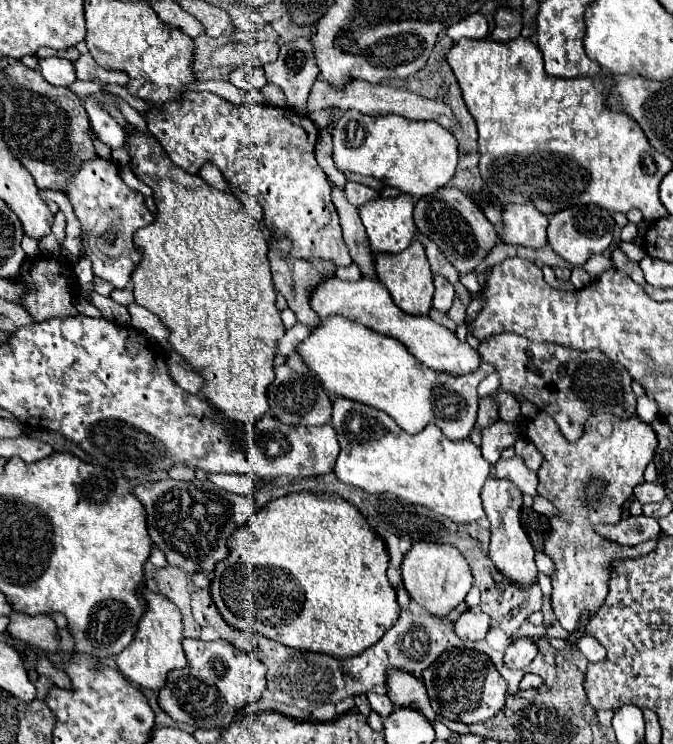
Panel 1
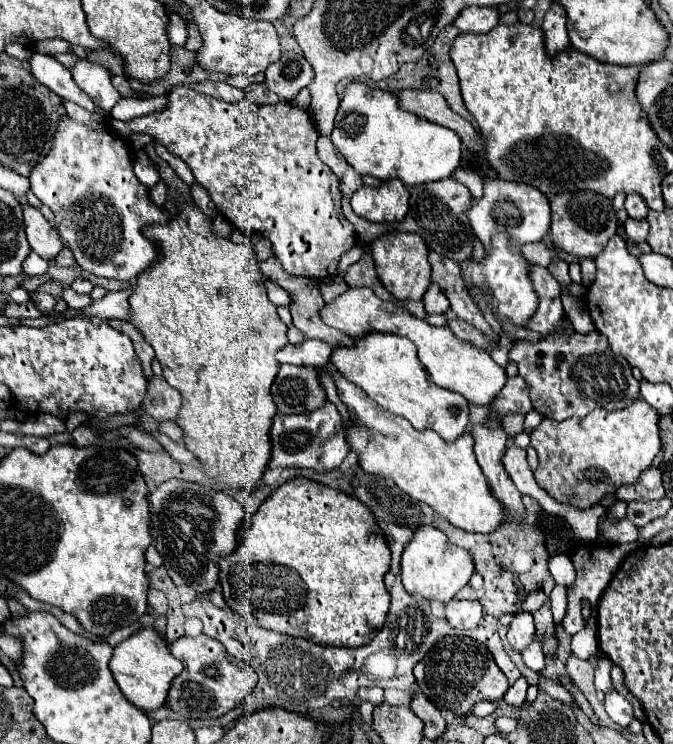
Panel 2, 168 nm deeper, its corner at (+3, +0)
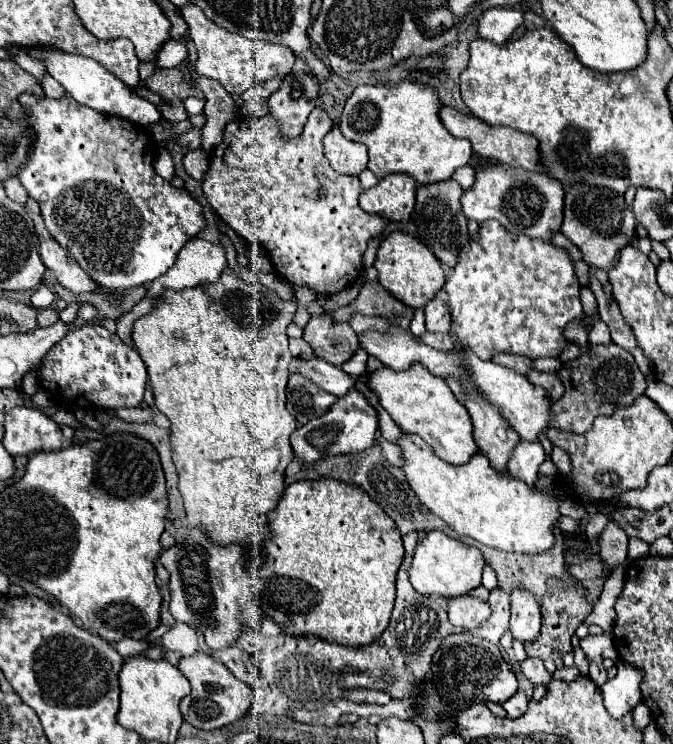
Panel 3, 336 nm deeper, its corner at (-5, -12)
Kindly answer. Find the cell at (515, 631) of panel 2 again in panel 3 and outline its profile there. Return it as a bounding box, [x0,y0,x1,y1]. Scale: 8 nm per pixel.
[510,588,540,644]

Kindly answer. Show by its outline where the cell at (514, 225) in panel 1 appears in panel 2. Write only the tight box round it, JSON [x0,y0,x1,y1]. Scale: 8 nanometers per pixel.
[466,178,550,248]

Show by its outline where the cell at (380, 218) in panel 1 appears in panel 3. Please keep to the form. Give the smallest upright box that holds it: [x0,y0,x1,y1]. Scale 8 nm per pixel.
[360,176,416,222]

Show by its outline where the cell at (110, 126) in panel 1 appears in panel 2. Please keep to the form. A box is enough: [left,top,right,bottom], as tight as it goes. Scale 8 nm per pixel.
[70,58,120,112]

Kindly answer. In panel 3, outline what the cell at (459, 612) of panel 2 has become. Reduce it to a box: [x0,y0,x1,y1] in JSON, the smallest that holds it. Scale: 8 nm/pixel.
[448,596,490,630]

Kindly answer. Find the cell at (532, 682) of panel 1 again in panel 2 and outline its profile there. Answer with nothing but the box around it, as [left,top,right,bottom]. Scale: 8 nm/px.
[504,678,528,706]

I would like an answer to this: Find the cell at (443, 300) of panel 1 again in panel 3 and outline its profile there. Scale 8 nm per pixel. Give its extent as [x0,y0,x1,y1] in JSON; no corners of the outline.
[424,296,452,334]

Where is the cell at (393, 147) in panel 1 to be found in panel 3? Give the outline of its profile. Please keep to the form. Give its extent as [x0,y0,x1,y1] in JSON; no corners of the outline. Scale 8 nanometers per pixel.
[340,82,472,186]

